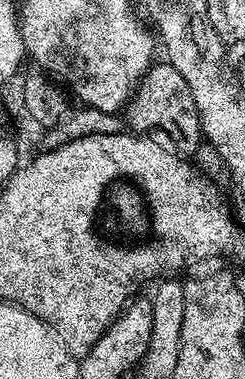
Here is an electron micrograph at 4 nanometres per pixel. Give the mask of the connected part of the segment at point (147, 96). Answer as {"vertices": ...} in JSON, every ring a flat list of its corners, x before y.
{"vertices":[[165,61,155,62,150,70,146,72,146,76,138,82,138,87,135,89,133,97,124,108,124,119,131,132,158,133,154,131,163,131,164,134,170,135,171,141,169,140,169,142,171,144,178,143,179,148,177,147,177,150,186,157,190,157,190,154,198,146,203,146,204,143,196,101,192,101,188,81,184,81,184,77,180,77,180,73,176,73,176,69,172,69,172,65]]}

